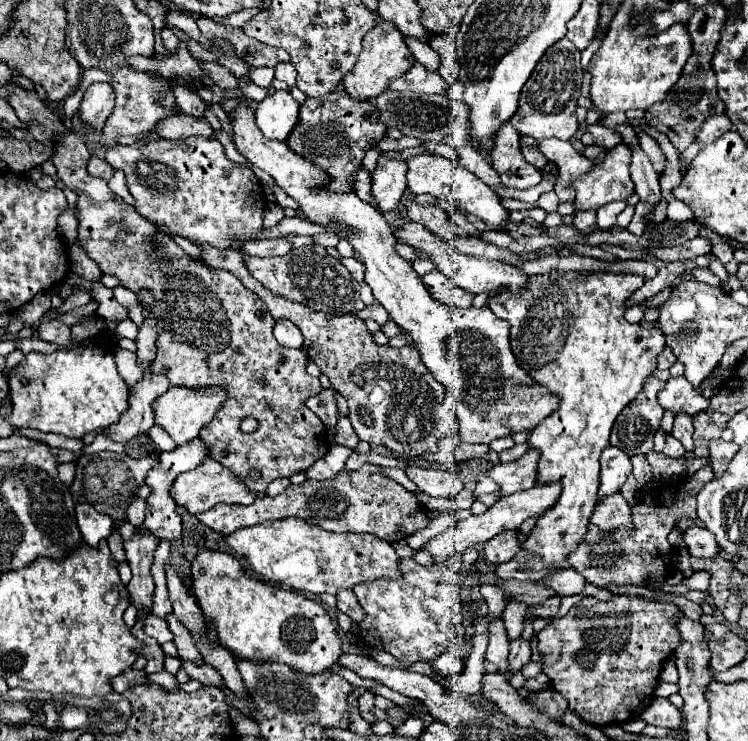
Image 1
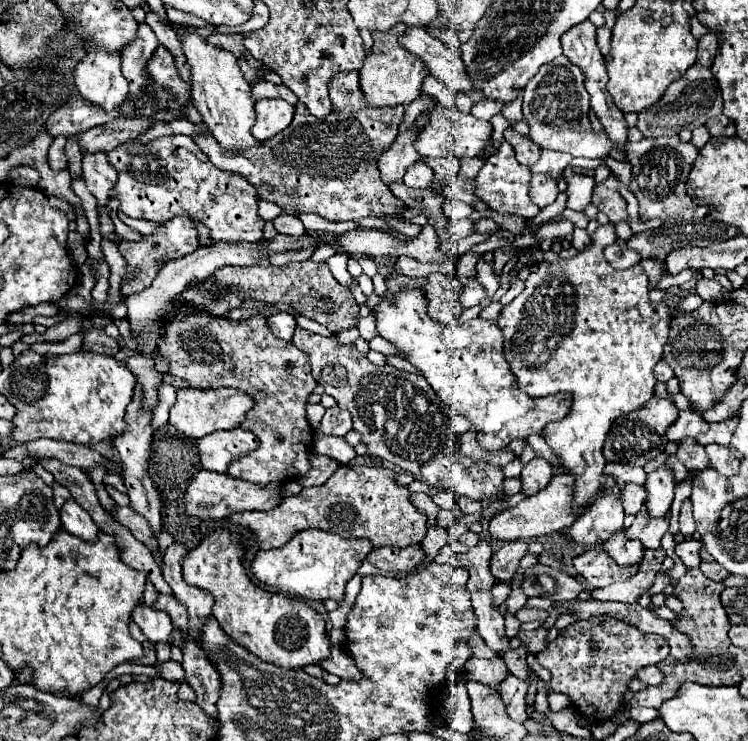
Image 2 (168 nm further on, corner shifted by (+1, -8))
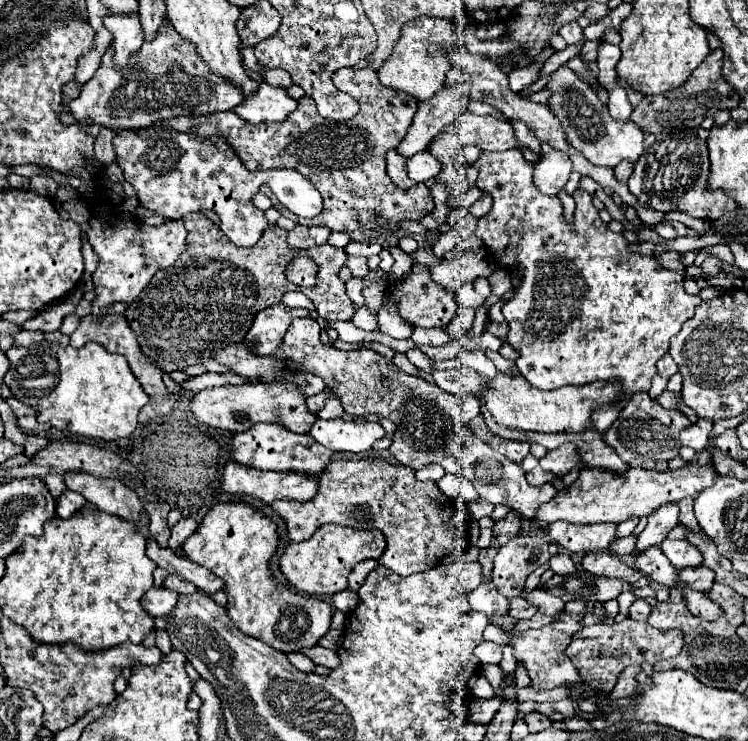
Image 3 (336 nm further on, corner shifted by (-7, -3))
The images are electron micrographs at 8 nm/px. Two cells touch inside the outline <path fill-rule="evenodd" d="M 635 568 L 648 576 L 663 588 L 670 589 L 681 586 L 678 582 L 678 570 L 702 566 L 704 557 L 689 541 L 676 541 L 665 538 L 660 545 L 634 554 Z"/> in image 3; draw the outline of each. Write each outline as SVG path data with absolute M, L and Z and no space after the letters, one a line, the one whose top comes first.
M665 538L660 544L660 548L675 569L695 568L703 564L704 557L700 549L697 549L697 547L689 541L672 541Z
M653 545L639 554L634 554L634 557L634 569L638 569L654 582L662 584L663 588L670 589L681 586L678 582L678 569L675 569L671 561L664 556L660 545Z

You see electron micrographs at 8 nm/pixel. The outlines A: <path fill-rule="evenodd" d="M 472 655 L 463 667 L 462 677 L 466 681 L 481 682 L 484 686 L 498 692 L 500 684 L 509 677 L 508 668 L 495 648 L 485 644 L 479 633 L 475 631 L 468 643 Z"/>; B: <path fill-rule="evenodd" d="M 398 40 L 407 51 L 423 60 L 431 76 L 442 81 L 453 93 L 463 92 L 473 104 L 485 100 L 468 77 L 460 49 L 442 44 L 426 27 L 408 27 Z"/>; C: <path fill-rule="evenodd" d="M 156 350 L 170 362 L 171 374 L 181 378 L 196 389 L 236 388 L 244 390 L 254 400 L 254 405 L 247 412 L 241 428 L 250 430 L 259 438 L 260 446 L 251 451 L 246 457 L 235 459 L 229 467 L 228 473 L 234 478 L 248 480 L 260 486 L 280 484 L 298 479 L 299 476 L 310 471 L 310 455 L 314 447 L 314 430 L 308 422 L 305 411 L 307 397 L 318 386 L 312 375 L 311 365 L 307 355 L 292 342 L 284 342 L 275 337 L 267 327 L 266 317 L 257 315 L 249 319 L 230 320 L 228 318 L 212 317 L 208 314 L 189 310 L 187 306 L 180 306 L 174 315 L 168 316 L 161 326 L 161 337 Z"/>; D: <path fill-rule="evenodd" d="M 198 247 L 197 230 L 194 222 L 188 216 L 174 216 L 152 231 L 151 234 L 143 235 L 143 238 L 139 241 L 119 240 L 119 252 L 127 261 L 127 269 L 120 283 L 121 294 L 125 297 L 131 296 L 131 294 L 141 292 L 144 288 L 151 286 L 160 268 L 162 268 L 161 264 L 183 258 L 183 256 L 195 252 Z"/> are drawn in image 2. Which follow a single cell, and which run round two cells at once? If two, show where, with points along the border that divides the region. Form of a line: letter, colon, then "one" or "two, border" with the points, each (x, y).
A: one
B: one
C: one
D: one

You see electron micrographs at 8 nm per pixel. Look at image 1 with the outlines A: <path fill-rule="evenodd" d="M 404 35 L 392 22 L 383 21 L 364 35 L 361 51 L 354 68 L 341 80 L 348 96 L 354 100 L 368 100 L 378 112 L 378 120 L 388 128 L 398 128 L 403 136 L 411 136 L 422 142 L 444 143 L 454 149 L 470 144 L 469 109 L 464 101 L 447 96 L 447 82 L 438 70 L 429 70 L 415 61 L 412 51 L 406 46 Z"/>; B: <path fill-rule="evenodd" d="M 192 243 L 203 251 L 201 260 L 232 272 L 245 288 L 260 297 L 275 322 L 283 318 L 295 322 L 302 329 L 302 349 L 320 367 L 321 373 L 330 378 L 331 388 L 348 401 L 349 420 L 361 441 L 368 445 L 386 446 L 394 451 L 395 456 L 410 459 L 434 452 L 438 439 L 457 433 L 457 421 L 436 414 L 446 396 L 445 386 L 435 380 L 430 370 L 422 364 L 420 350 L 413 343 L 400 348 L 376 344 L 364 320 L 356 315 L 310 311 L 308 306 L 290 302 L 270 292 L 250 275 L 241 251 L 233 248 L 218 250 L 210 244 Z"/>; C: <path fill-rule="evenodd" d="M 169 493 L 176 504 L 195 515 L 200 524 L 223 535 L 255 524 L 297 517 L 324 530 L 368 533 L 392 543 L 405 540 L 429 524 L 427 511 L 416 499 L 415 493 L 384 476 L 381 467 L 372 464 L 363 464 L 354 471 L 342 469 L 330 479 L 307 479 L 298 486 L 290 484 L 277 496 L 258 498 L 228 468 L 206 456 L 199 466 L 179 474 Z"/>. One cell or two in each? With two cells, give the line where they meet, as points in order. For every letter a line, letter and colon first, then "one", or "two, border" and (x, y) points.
A: two, border (414, 60), (408, 69), (394, 77), (387, 84), (386, 89), (382, 93), (369, 100)
B: one
C: two, border (256, 496), (248, 504), (221, 502), (195, 515)

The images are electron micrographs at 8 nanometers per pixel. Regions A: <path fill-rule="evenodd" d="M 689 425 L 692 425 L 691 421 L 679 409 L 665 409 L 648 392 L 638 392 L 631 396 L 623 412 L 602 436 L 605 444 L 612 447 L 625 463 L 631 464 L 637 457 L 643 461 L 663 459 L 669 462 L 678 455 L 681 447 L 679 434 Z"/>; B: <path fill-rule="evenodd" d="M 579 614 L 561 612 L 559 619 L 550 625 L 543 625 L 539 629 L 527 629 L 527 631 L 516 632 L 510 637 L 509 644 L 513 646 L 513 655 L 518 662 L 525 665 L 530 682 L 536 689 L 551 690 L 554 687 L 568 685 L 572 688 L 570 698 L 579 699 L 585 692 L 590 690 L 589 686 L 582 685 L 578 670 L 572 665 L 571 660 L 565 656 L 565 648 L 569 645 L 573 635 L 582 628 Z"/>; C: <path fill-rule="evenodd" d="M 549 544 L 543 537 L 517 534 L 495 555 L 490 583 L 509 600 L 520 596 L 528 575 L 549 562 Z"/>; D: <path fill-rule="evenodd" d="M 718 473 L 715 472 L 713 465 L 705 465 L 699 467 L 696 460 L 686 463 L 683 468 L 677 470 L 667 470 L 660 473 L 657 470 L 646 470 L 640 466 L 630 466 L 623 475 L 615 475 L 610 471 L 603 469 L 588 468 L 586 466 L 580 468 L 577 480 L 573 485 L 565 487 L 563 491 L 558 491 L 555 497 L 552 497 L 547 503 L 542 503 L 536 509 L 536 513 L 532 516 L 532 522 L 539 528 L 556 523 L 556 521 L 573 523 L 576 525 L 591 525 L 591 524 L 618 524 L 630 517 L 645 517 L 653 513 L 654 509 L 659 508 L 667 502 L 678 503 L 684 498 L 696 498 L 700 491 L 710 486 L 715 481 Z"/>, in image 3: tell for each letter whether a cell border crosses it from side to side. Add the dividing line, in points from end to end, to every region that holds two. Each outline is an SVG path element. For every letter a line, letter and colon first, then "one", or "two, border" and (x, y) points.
A: one
B: one
C: one
D: one

